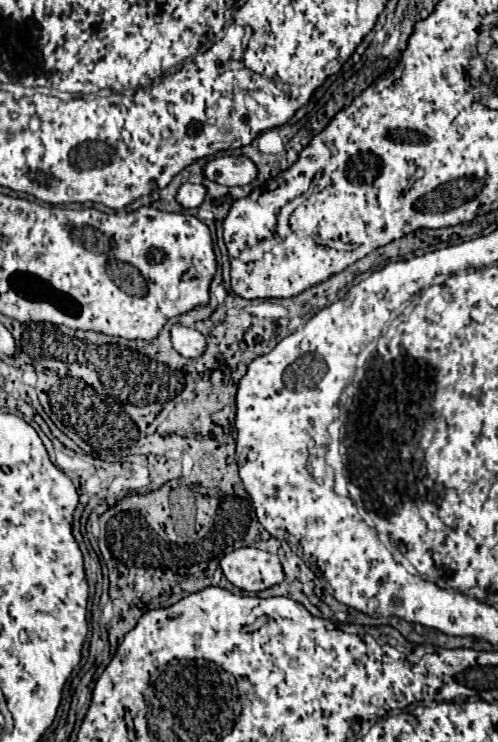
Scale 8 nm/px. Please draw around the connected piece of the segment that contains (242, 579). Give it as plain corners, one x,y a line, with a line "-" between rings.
242,547
220,561
224,577
238,589
256,593
284,581
280,559
272,553

